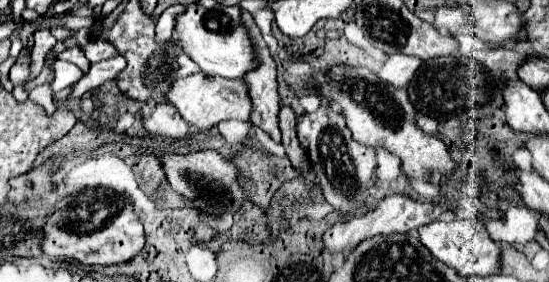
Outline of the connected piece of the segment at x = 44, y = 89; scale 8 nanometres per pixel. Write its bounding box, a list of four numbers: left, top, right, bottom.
[28,82,56,117]

